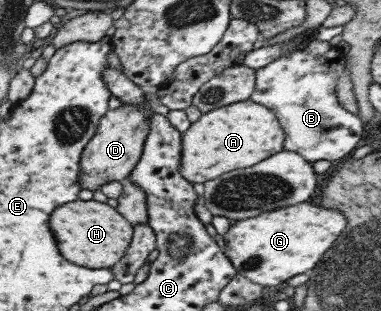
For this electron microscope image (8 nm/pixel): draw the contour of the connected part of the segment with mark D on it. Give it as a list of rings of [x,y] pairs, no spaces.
[[[143,97],[138,105],[126,105],[120,103],[116,109],[108,111],[100,117],[94,135],[88,140],[80,154],[80,175],[78,183],[80,189],[96,191],[100,185],[108,181],[125,180],[130,171],[134,169],[140,155],[144,140],[146,139],[149,125],[147,117],[152,109],[148,106],[148,101]]]

